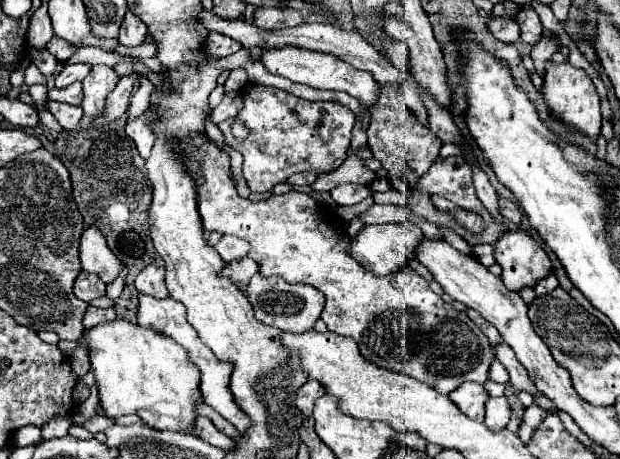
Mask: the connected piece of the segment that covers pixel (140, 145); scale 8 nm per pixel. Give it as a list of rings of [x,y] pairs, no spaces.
[[[137,117],[133,123],[129,123],[125,127],[125,133],[133,139],[133,143],[137,145],[137,151],[143,159],[149,157],[151,153],[151,145],[155,143],[155,139],[151,137],[151,129],[147,129],[147,125],[143,125],[143,119]]]

